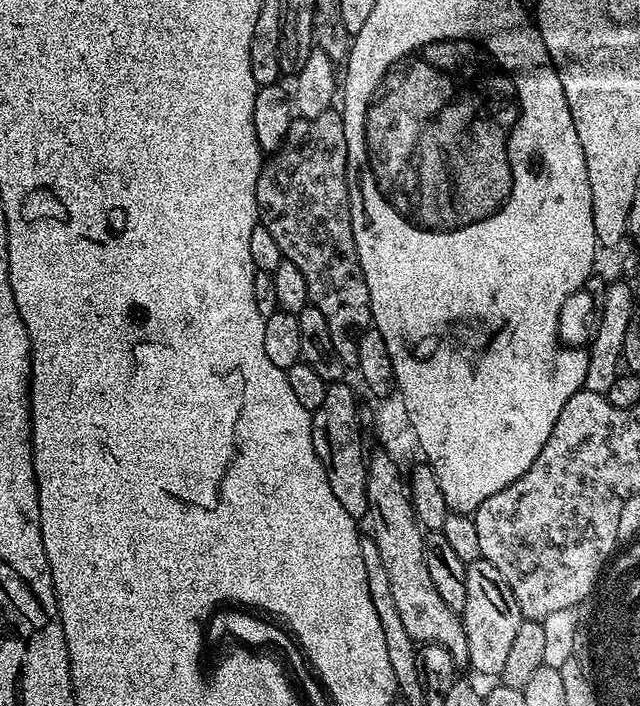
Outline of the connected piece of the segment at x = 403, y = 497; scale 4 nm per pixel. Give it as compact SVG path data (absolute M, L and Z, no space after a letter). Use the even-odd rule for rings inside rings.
M383 451L375 452L366 460L366 520L367 523L372 523L370 539L378 546L378 554L382 554L382 566L386 566L386 575L390 577L390 590L394 594L398 614L402 617L402 626L417 645L437 644L450 654L457 666L467 665L466 630L461 617L450 610L446 602L442 602L433 580L430 579L424 557L425 533L416 521L405 473L400 473L401 465L391 460Z

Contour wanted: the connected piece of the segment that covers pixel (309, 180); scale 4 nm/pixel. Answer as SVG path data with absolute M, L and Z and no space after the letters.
M329 110L318 118L296 118L288 128L280 147L263 161L258 182L256 201L260 211L259 223L268 231L270 239L283 259L294 262L306 282L308 302L326 318L330 339L345 369L355 369L358 362L360 335L372 324L372 305L368 303L368 287L362 274L358 250L354 242L352 215L348 205L348 151L344 117L339 111Z

